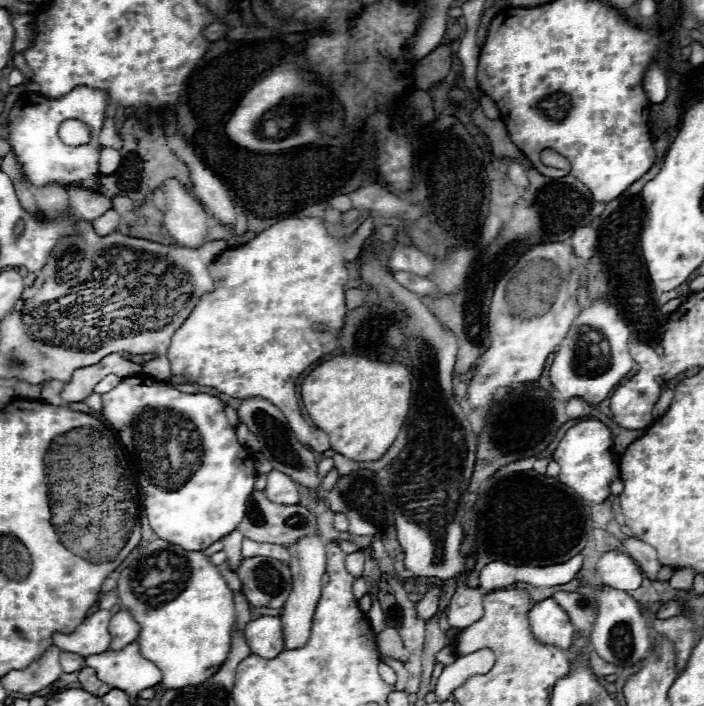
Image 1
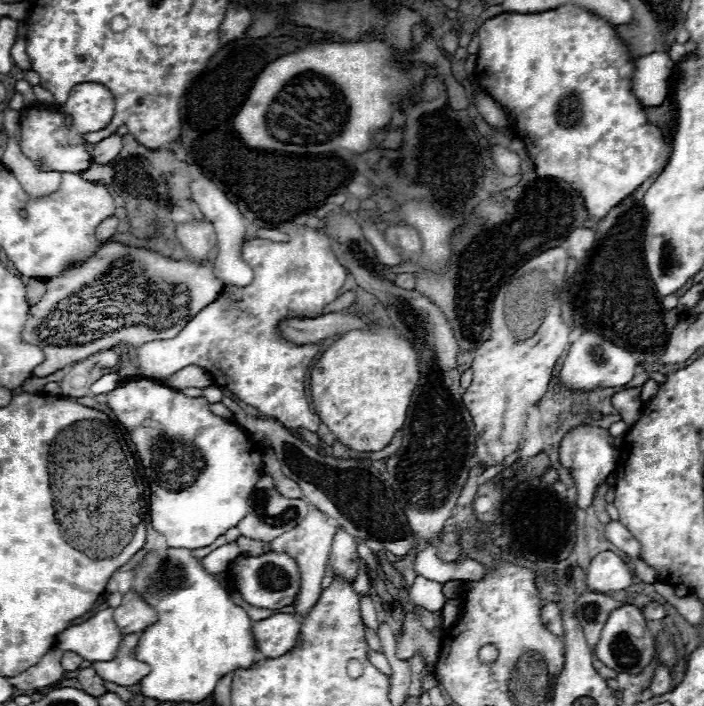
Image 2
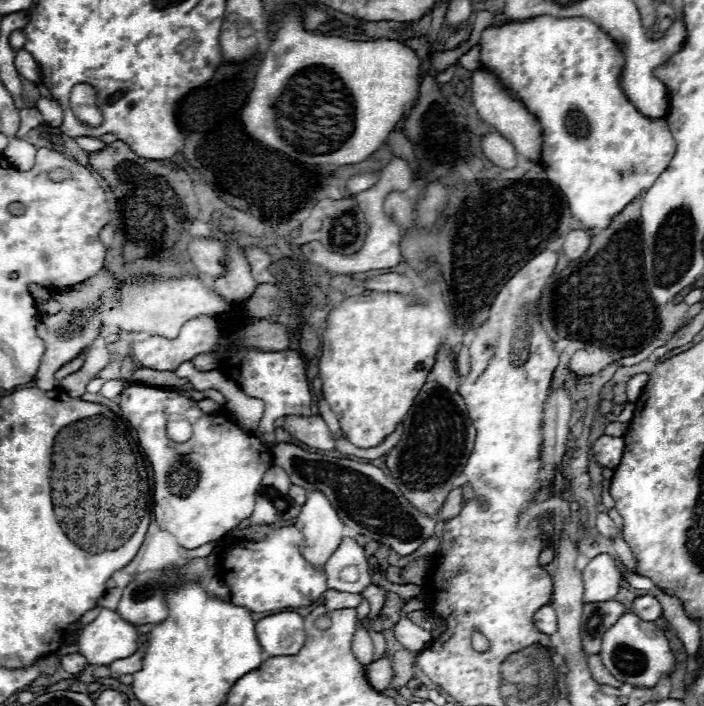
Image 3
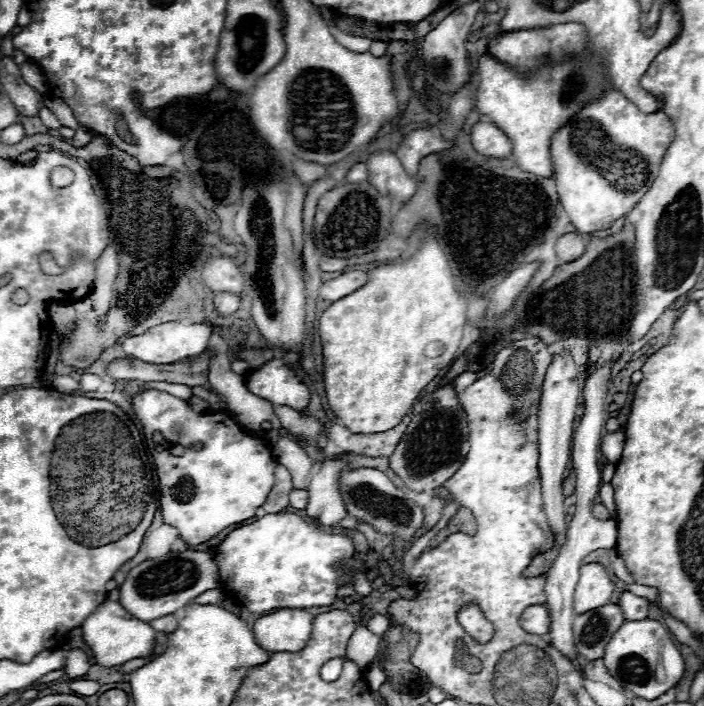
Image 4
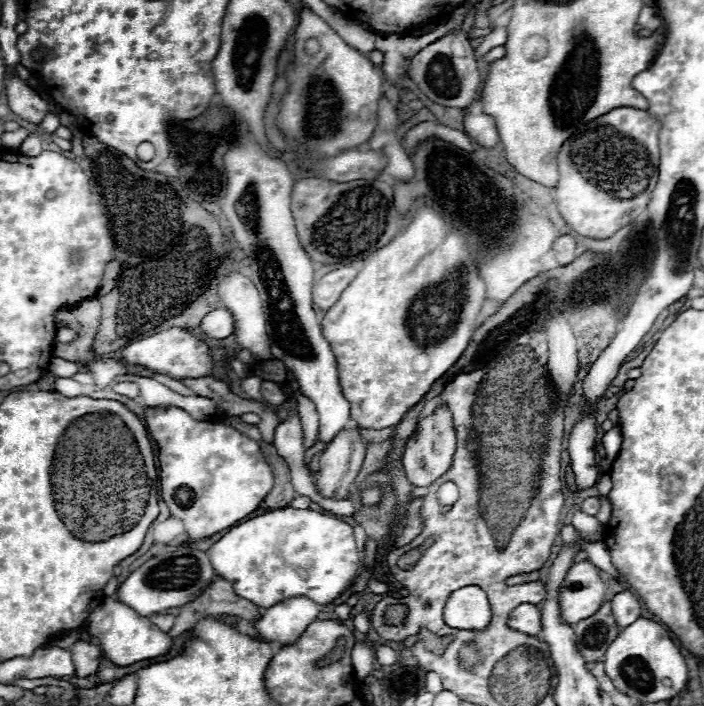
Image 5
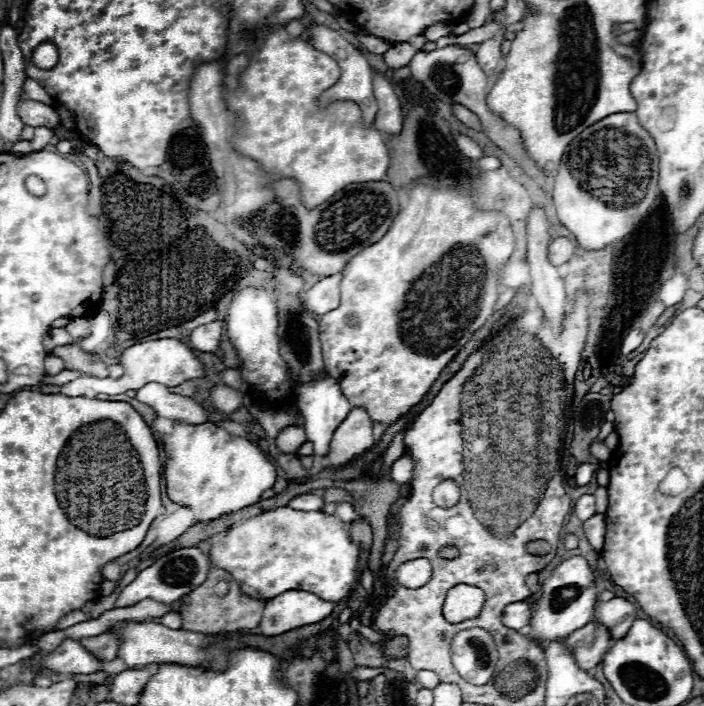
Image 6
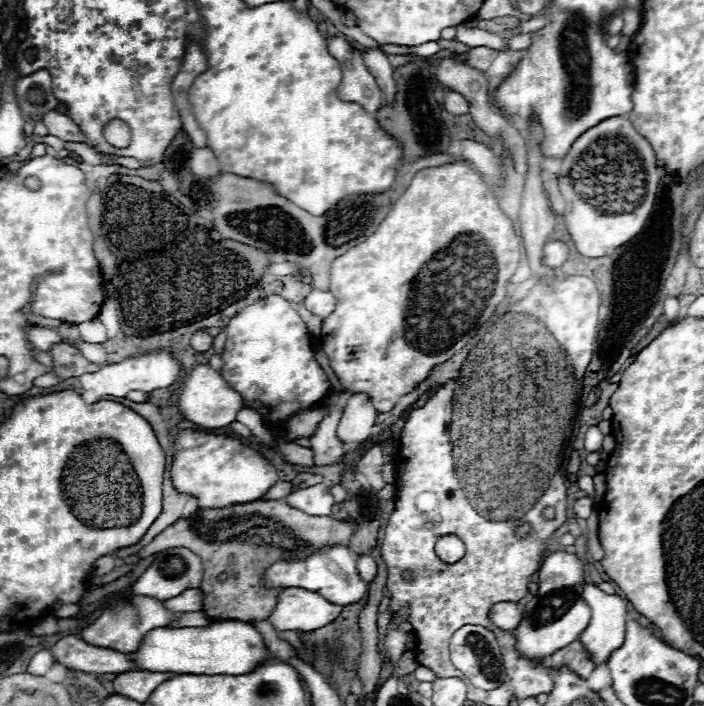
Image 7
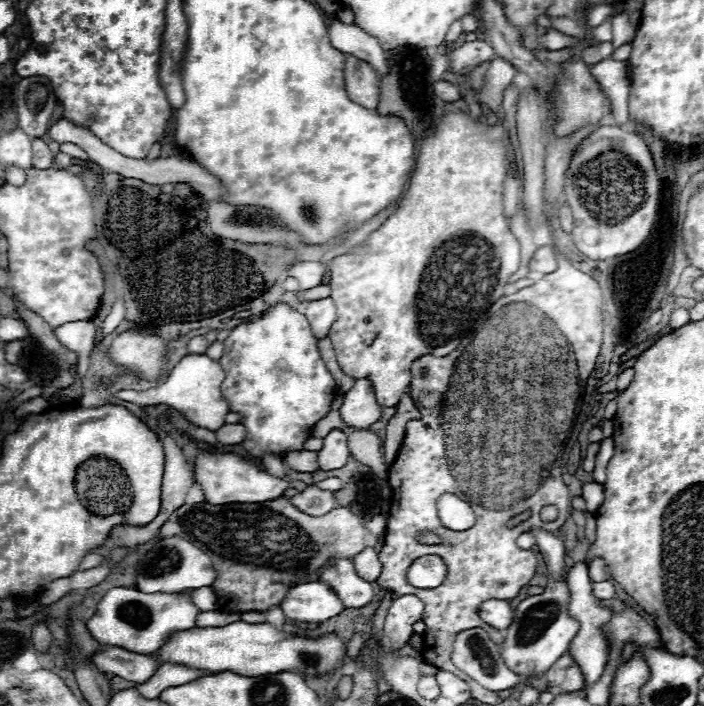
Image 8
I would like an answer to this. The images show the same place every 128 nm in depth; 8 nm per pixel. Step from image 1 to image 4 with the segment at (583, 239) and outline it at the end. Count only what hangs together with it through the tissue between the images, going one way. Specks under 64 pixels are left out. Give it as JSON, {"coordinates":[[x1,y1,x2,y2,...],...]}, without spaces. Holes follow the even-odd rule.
{"coordinates":[[570,232,570,234,564,234,558,242,556,242,556,254,562,262,572,262,576,258,580,258,584,254,584,240,578,232]]}

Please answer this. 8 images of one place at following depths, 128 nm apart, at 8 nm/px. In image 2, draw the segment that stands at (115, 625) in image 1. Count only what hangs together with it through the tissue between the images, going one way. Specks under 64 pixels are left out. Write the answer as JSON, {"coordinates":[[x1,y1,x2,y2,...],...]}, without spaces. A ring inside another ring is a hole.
{"coordinates":[[126,592,122,604,114,610,114,622,124,636,142,632,154,620,156,620,156,612,136,592]]}

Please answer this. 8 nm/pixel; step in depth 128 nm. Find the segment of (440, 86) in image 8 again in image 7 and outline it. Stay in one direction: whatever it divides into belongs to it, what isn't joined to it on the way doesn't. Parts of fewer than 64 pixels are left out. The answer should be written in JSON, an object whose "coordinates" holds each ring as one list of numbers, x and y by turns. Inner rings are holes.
{"coordinates":[[446,92,446,102,444,102,444,108,454,114,454,116,464,116,468,114,468,102,456,94,456,92]]}

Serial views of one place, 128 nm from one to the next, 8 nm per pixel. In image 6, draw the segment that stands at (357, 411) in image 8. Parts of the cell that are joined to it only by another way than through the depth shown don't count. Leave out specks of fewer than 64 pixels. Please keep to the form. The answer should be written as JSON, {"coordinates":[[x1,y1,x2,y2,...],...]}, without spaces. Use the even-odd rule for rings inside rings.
{"coordinates":[[354,408,334,432,330,452,326,454,328,468,342,470,372,446,374,446,372,420,368,418,366,410]]}

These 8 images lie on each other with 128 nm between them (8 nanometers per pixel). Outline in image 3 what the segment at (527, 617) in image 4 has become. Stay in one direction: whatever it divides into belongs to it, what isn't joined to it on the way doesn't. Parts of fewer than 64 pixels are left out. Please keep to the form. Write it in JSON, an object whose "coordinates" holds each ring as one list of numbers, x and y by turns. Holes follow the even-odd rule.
{"coordinates":[[550,604,542,606,542,608,536,612,536,616,534,616,534,624,536,624,536,628,538,628,540,632,544,632,544,634,554,634,554,632,558,630,556,610,554,610]]}

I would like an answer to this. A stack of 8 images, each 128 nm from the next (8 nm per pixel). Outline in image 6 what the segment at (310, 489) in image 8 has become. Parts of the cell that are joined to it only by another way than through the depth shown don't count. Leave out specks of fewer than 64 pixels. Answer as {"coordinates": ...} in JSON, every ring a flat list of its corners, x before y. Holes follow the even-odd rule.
{"coordinates":[[302,494,302,496,296,496,296,498,290,502,290,508,310,512,310,510,322,510,324,504,326,504,324,498,316,496,316,494]]}

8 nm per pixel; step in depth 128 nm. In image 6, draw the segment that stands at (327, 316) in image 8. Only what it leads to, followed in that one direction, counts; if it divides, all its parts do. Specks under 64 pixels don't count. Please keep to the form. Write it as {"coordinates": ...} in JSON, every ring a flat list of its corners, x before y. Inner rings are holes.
{"coordinates":[[342,272,322,278,320,282,316,282,306,294,304,294,304,306,306,310,310,310,316,316,322,316,330,310,334,310,340,302,340,280,342,280]]}

